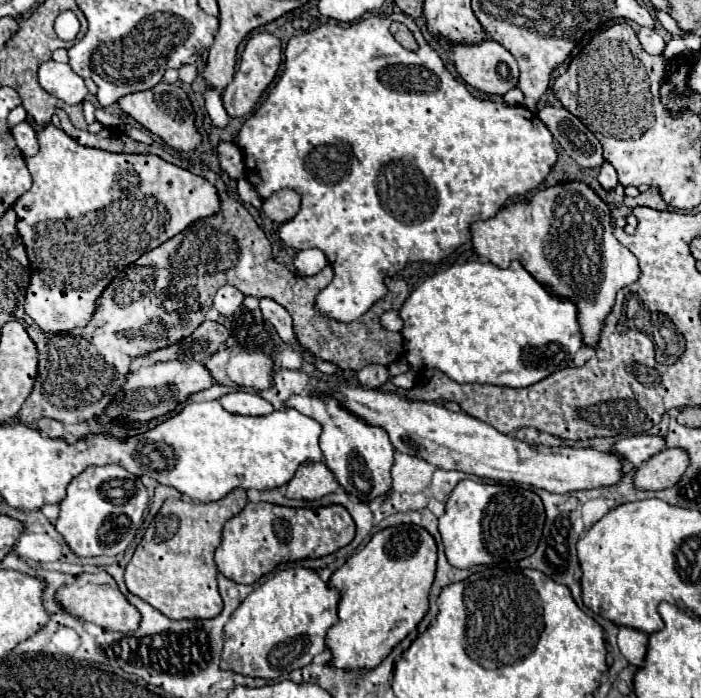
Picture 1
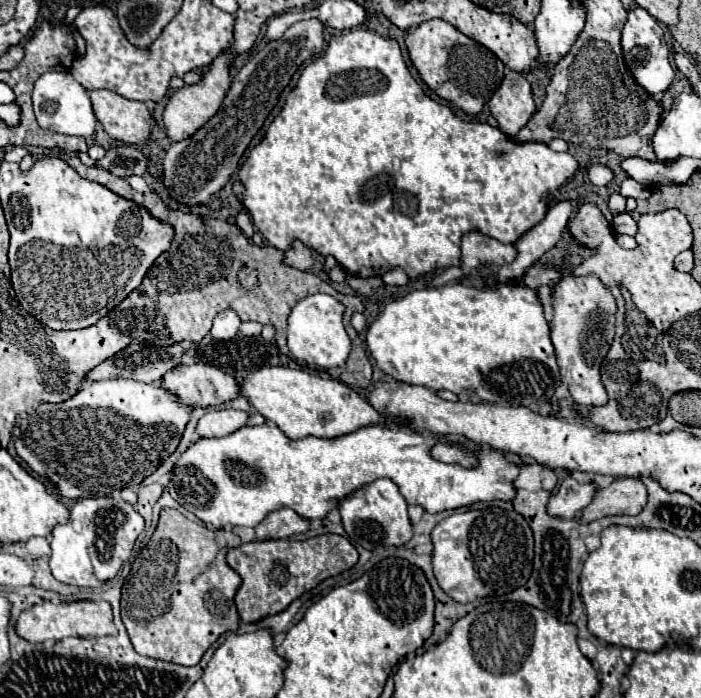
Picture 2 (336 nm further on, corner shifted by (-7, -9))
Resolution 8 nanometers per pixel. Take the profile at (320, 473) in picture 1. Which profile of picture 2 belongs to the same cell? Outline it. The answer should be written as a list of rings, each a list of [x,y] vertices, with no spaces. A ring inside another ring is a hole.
[[[278,509],[270,513],[260,525],[254,527],[256,541],[268,541],[268,539],[286,539],[298,533],[308,531],[308,521],[302,517],[296,517],[292,509]]]

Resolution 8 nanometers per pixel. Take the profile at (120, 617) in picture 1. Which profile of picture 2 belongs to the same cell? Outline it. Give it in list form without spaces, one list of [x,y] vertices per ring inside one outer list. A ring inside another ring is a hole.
[[[74,601],[74,603],[38,603],[24,609],[16,621],[16,633],[30,643],[44,643],[48,639],[60,641],[66,637],[100,637],[116,635],[112,621],[112,607],[106,601]]]

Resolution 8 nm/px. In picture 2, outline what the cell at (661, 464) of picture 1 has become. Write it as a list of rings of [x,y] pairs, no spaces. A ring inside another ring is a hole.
[[[614,479],[606,489],[598,489],[590,501],[580,513],[580,523],[592,523],[602,517],[610,515],[636,515],[640,509],[644,509],[648,493],[640,479]]]

